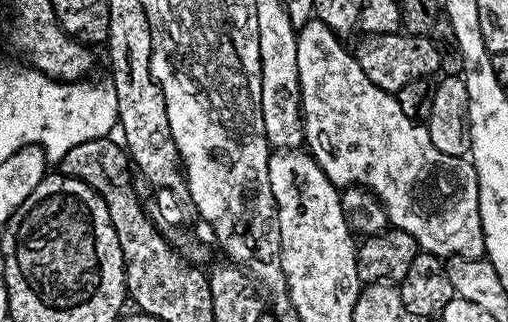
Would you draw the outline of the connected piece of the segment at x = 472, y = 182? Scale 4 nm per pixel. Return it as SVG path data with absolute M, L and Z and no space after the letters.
M313 17L296 36L298 41L298 85L300 86L300 106L304 116L304 143L307 154L316 160L316 164L326 173L326 177L336 186L337 189L347 189L349 187L363 187L372 192L384 206L384 212L388 215L389 224L397 231L410 233L414 241L422 251L429 251L432 255L439 255L441 259L447 261L452 256L466 257L467 259L483 259L486 252L484 250L484 230L482 229L482 217L480 216L480 182L476 176L476 166L472 164L471 158L459 155L450 157L450 153L442 153L430 141L430 133L427 126L422 123L410 121L406 113L402 113L402 105L398 105L395 94L390 91L378 89L366 73L362 73L362 65L358 65L355 54L343 47L341 40L328 26L320 19Z

